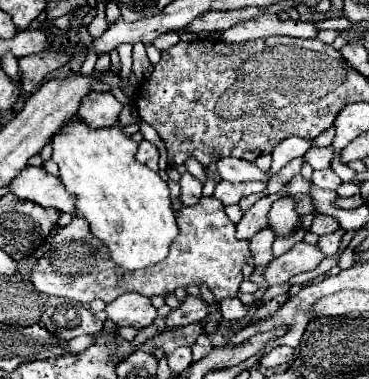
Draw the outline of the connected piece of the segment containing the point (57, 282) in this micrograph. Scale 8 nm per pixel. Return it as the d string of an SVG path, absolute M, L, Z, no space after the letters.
M201 197L197 205L179 209L177 225L179 237L169 249L169 257L151 269L131 273L127 269L119 269L119 265L107 257L107 249L95 241L93 233L87 229L87 221L83 221L81 215L73 217L71 225L65 227L63 249L57 247L49 251L49 259L43 257L35 265L31 281L39 291L47 295L75 299L79 303L91 303L93 299L111 303L123 293L139 293L145 297L167 295L177 287L187 287L191 283L207 283L215 295L215 301L237 297L239 285L243 281L241 267L247 263L247 257L251 257L251 253L249 243L235 237L235 223L231 223L231 219L225 215L223 203L215 197Z

